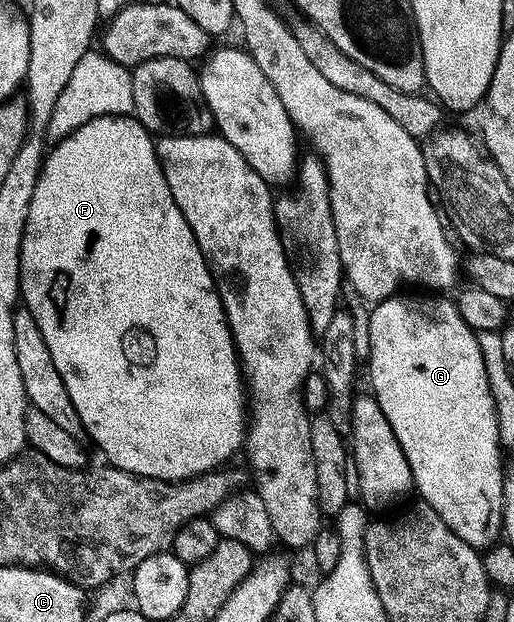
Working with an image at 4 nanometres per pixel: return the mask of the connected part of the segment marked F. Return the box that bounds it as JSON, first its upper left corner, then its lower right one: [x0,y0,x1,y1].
[20,51,248,483]

